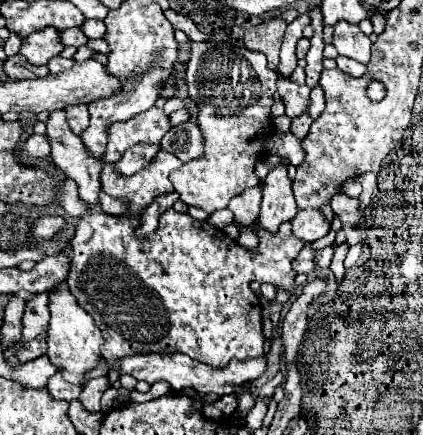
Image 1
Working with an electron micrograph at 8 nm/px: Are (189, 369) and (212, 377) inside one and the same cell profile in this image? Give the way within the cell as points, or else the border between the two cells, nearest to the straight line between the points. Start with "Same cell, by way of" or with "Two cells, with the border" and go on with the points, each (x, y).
Same cell, by way of (197, 382)

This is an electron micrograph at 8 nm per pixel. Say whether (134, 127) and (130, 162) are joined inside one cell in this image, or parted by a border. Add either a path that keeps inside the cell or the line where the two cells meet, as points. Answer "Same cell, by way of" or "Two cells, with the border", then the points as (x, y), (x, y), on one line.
Two cells, with the border (115, 163), (123, 157), (123, 154), (131, 146), (135, 146), (139, 142), (160, 145)

